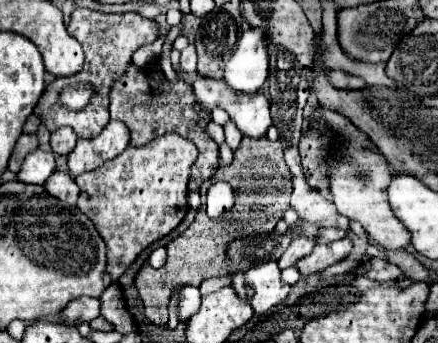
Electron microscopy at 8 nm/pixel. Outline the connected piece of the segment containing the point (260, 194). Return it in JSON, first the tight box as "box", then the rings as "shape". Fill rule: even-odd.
{"box":[135,138,291,324],"shape":[[[243,138],[239,148],[235,150],[233,162],[225,168],[219,168],[215,176],[205,180],[201,184],[201,194],[205,194],[207,188],[217,180],[225,180],[233,186],[235,206],[221,218],[209,218],[205,214],[205,206],[201,206],[191,226],[181,236],[169,242],[165,266],[157,270],[145,264],[135,278],[135,288],[145,304],[145,316],[153,324],[167,324],[167,302],[173,292],[181,290],[187,284],[199,286],[205,278],[217,272],[217,250],[225,250],[225,244],[239,234],[273,232],[277,222],[290,208],[291,172],[285,163],[283,148],[277,142],[269,142],[267,138],[261,140]],[[245,169],[250,169],[249,176],[245,176]]]}

